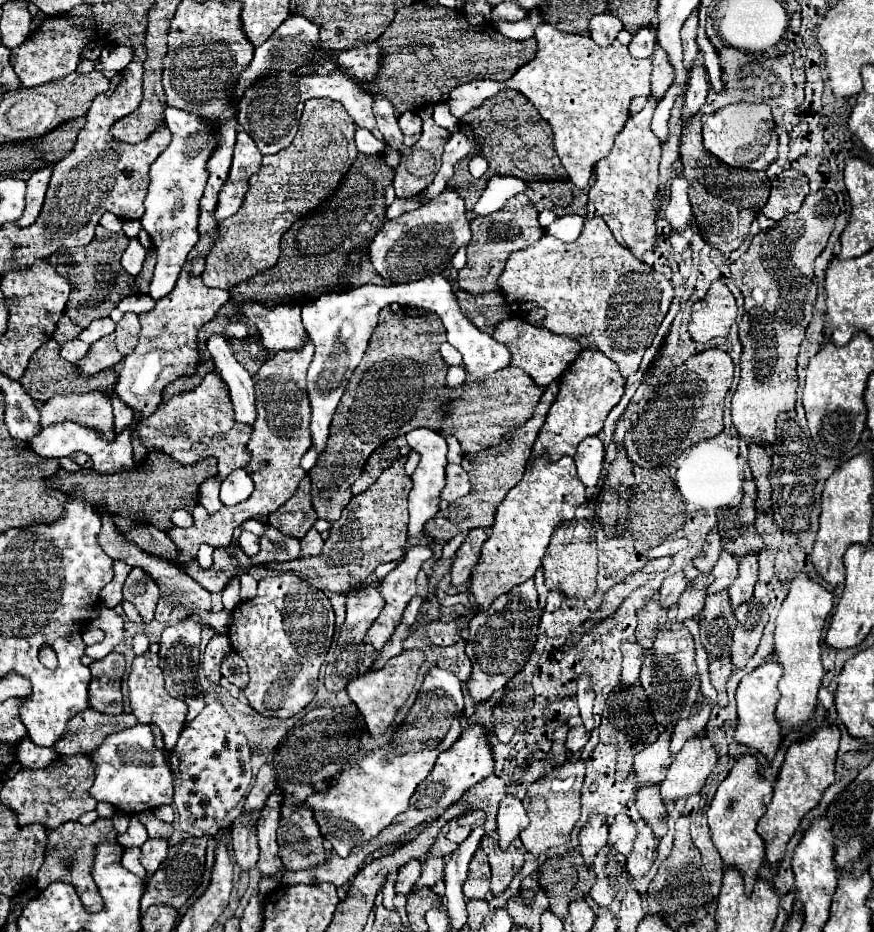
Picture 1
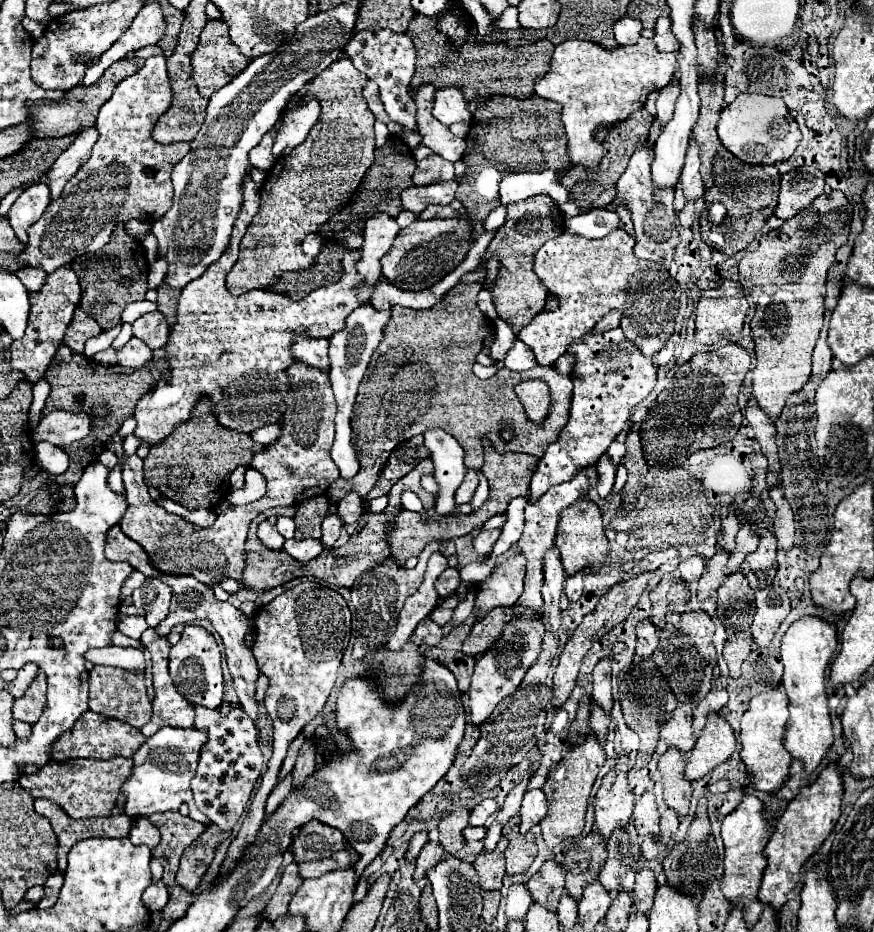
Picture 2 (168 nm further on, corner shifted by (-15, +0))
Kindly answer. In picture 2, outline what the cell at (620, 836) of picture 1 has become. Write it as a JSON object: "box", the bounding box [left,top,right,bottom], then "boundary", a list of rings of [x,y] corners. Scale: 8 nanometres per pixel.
{"box":[632,795,660,835],"boundary":[[[642,795],[642,797],[636,801],[632,819],[634,819],[634,825],[636,825],[636,829],[638,829],[640,835],[648,835],[648,833],[660,831],[660,829],[658,829],[660,813],[658,813],[658,809],[656,809],[656,799],[654,799],[654,795]]]}

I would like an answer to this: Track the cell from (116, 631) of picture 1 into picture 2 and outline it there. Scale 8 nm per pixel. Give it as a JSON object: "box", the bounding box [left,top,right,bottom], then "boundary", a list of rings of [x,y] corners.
{"box":[85,647,146,675],"boundary":[[[122,647],[93,648],[85,653],[86,661],[94,665],[112,665],[134,675],[144,675],[146,671],[146,657],[142,651],[136,649],[122,649]]]}

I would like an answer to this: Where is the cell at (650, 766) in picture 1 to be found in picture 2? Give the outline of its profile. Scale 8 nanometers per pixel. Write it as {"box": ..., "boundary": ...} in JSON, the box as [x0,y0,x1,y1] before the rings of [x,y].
{"box":[662,703,696,755],"boundary":[[[682,703],[662,725],[662,737],[666,739],[666,743],[680,747],[684,755],[688,755],[696,743],[696,735],[692,731],[692,711],[694,703]]]}

